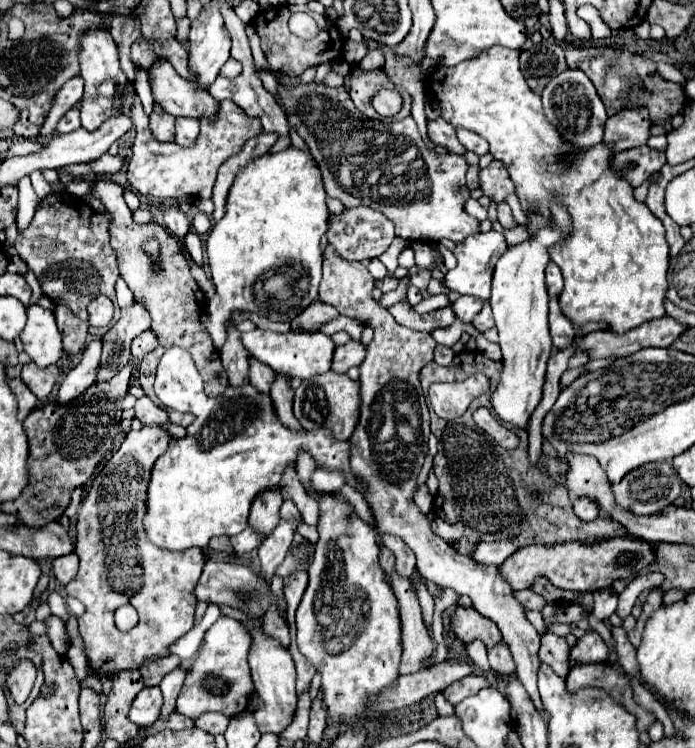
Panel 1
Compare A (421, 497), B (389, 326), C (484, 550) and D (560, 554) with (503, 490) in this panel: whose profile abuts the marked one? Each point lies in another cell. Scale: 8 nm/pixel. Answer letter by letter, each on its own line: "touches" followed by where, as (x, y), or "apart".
A: touches (432, 505)
B: touches (457, 550)
C: touches (493, 542)
D: touches (577, 541)

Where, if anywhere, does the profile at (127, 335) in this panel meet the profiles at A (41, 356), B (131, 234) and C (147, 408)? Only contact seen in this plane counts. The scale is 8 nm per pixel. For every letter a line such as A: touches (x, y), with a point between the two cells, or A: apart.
A: apart
B: touches (147, 311)
C: apart

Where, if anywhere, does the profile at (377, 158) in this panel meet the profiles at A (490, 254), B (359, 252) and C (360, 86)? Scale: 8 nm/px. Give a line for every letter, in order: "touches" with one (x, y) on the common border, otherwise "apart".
A: touches (467, 236)
B: touches (378, 212)
C: touches (369, 116)

